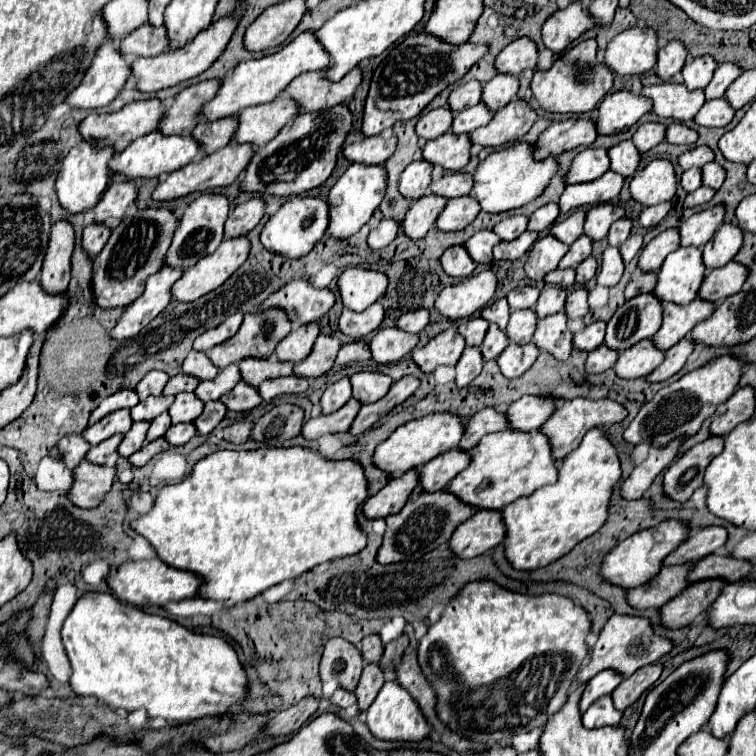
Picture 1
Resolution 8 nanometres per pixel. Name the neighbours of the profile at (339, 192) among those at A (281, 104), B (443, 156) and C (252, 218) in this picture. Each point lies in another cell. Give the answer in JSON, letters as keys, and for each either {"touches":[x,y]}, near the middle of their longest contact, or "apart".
{"A":"apart","B":"apart","C":"apart"}

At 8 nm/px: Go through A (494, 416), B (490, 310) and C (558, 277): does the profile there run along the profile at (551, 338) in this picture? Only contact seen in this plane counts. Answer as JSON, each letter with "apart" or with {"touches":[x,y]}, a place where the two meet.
{"A":"apart","B":"apart","C":"apart"}

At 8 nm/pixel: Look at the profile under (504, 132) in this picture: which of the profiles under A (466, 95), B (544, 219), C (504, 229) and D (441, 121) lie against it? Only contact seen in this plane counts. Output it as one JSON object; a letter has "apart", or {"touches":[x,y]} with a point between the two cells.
{"A":"apart","B":"apart","C":"apart","D":"apart"}

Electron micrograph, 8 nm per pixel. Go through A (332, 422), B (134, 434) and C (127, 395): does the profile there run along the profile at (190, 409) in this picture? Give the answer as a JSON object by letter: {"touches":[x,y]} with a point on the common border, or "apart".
{"A":"apart","B":"apart","C":"apart"}

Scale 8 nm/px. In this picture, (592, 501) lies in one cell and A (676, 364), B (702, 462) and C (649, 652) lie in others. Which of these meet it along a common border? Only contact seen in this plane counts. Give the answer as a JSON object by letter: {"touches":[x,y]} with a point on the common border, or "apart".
{"A":"apart","B":"apart","C":"apart"}

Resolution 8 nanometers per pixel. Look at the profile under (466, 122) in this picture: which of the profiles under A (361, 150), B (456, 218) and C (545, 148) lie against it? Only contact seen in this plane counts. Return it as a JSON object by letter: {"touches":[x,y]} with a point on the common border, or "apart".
{"A":"apart","B":"apart","C":"apart"}

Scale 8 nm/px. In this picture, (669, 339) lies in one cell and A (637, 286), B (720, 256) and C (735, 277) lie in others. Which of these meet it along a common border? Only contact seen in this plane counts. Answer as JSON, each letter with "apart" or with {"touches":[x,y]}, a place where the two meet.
{"A":"apart","B":"apart","C":{"touches":[707,299]}}

